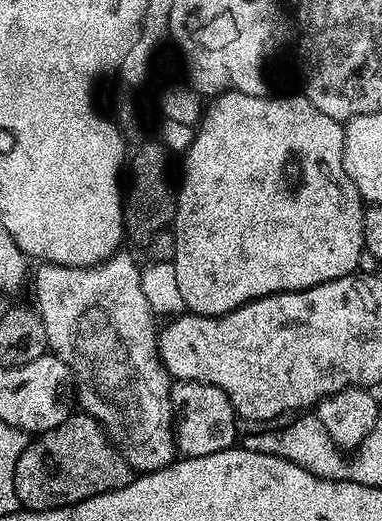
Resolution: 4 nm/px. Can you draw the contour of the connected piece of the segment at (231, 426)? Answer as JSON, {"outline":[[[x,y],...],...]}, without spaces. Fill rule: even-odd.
{"outline":[[[178,380],[169,389],[169,401],[173,404],[175,448],[182,457],[206,456],[234,447],[239,417],[221,388],[198,380]]]}

